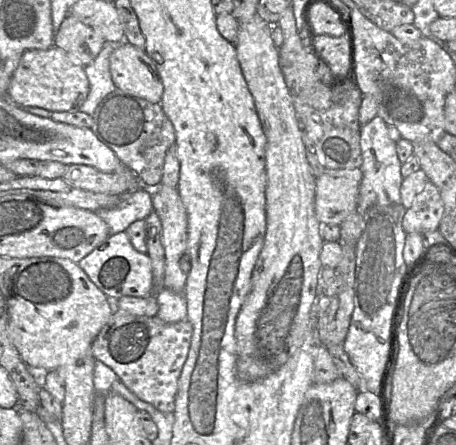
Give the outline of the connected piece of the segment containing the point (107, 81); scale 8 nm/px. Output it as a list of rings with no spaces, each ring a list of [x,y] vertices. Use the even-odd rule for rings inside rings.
[[[105,41],[105,45],[98,56],[85,67],[90,91],[79,111],[92,115],[98,104],[117,89],[111,76],[110,56],[121,43]]]

